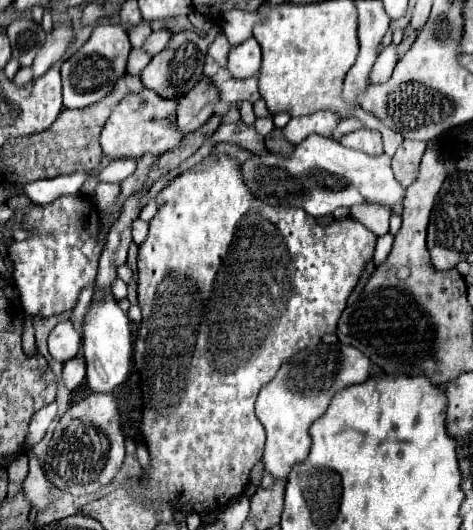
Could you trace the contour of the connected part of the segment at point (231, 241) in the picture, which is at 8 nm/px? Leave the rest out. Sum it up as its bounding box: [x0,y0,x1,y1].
[134,154,378,512]

